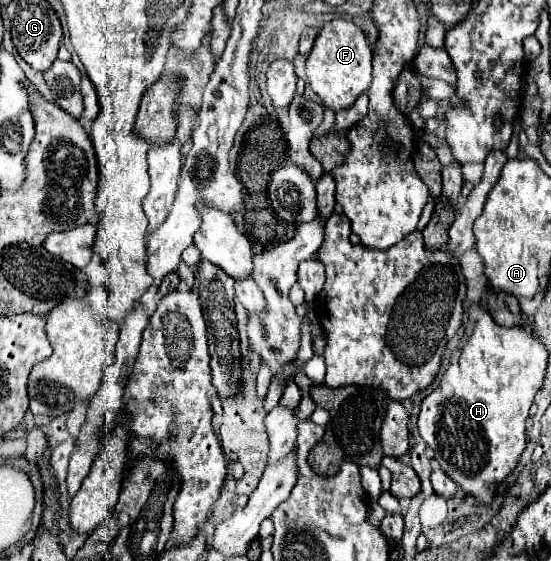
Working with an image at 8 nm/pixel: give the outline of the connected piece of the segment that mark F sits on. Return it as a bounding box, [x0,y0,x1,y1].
[307,20,373,110]

